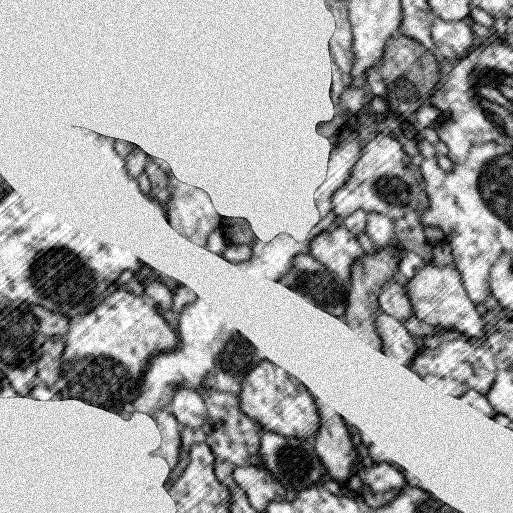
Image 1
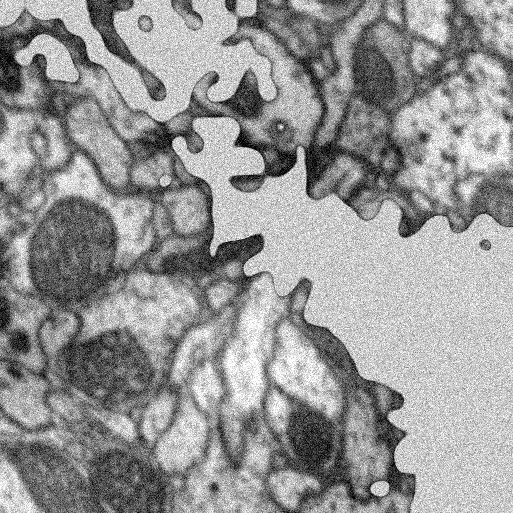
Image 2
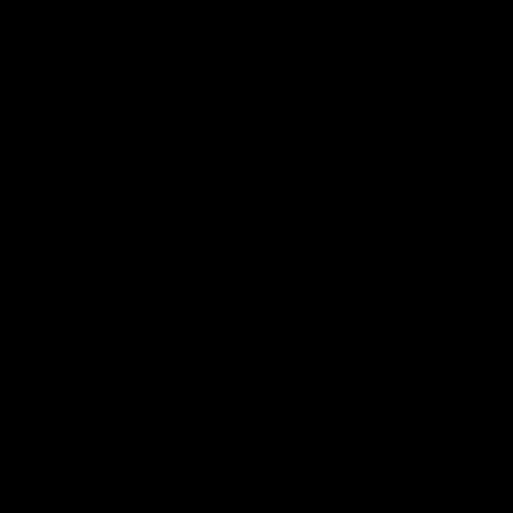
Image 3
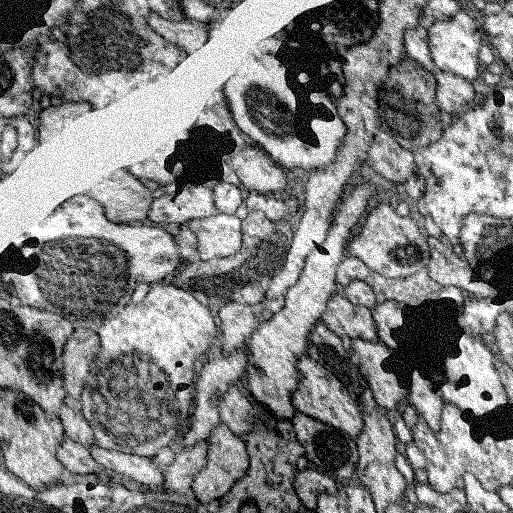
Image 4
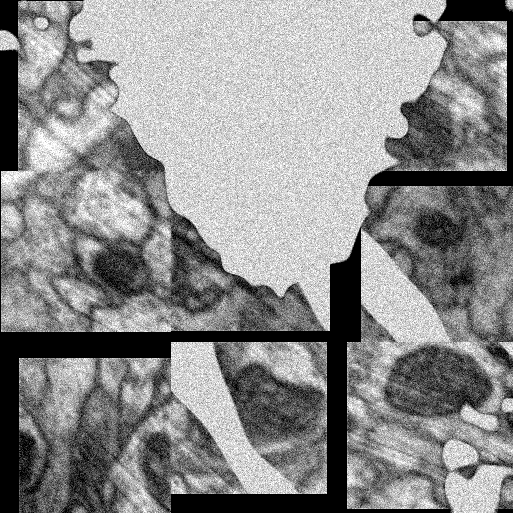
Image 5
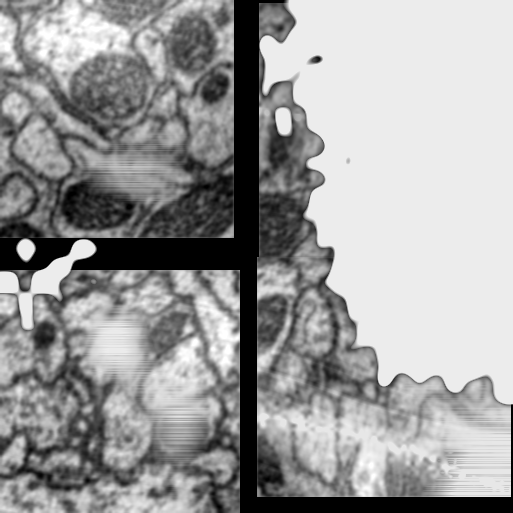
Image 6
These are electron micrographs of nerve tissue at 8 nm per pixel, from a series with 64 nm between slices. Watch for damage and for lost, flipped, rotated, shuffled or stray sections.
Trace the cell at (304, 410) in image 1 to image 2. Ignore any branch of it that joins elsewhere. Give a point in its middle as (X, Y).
(300, 367)

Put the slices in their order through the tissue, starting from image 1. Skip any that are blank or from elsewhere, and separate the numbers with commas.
1, 5, 6, 4, 2

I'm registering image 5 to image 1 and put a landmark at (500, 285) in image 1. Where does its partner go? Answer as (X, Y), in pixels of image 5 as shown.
(505, 321)

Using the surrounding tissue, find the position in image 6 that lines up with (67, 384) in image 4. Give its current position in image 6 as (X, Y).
(166, 69)

